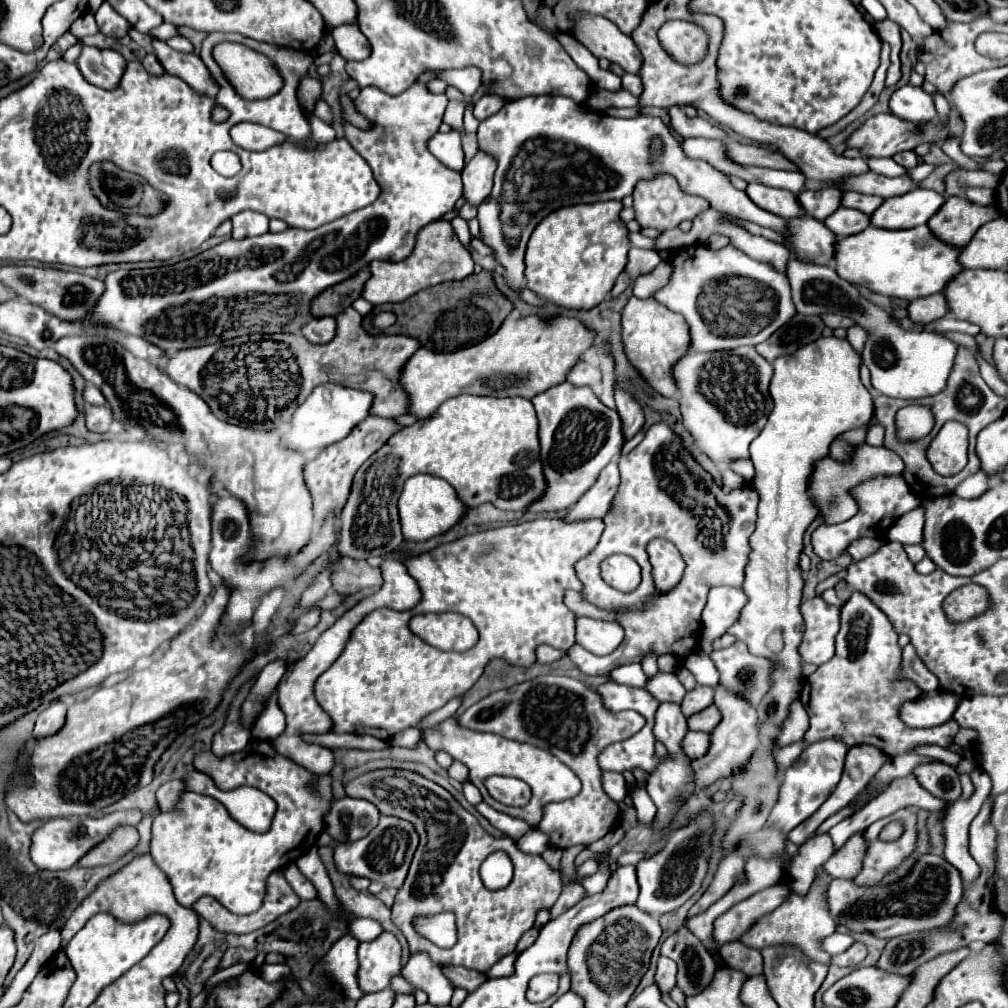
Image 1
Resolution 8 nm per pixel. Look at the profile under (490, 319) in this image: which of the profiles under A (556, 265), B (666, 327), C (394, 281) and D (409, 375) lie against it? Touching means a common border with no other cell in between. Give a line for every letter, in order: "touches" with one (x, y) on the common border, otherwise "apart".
A: apart
B: apart
C: touches (431, 286)
D: touches (467, 346)

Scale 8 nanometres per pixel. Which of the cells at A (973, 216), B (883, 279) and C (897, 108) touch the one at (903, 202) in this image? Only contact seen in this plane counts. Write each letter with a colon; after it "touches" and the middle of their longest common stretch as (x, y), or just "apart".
A: touches (936, 211)
B: touches (896, 229)
C: apart

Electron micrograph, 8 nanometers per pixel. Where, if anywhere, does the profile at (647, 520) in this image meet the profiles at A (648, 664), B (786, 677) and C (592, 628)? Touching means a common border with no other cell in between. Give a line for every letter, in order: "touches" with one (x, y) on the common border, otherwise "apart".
A: touches (648, 653)
B: touches (752, 531)
C: touches (613, 650)

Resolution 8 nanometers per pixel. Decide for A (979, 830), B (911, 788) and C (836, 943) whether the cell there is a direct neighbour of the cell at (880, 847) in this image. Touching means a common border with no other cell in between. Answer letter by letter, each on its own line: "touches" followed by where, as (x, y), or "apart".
A: apart
B: touches (888, 815)
C: apart

